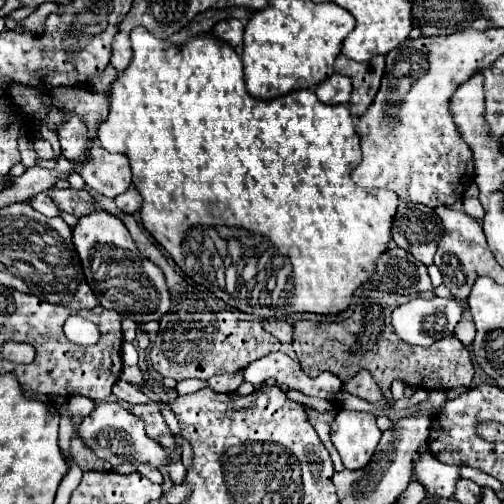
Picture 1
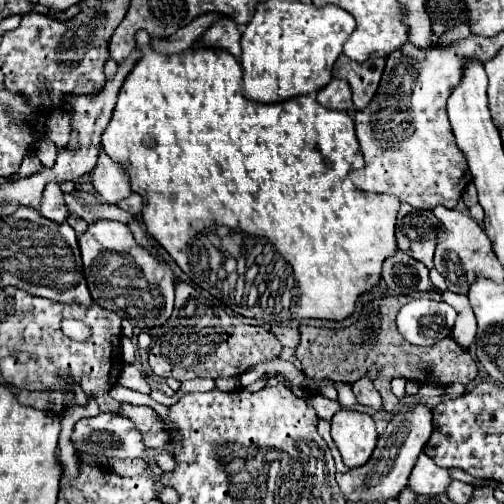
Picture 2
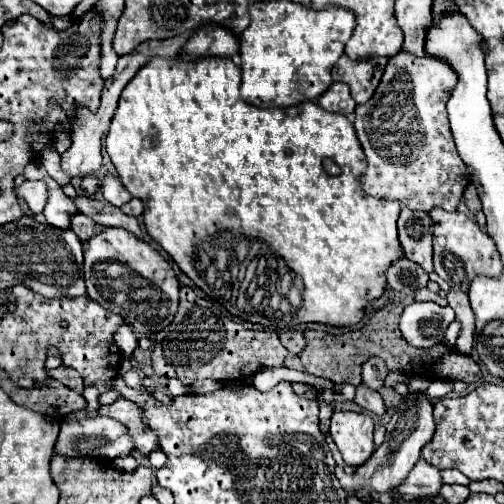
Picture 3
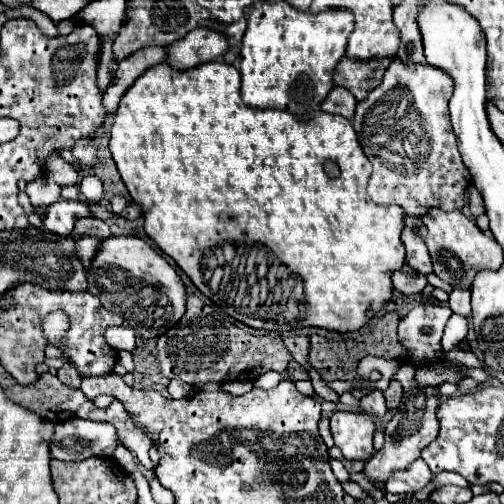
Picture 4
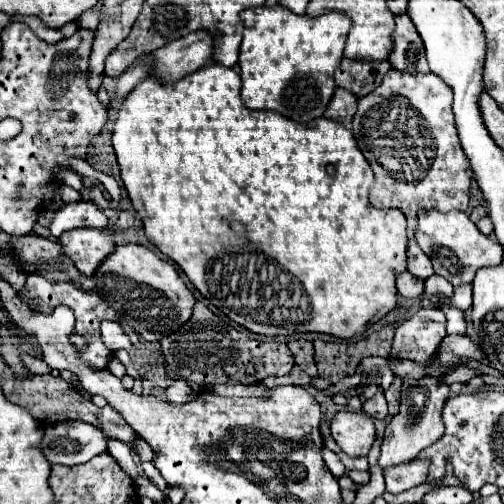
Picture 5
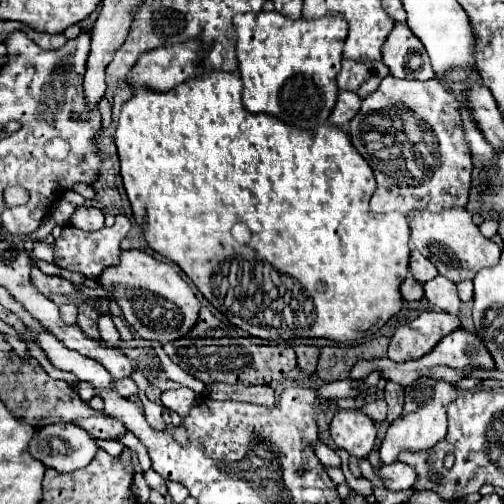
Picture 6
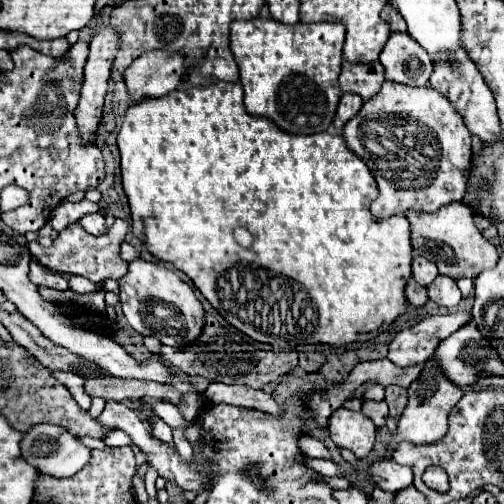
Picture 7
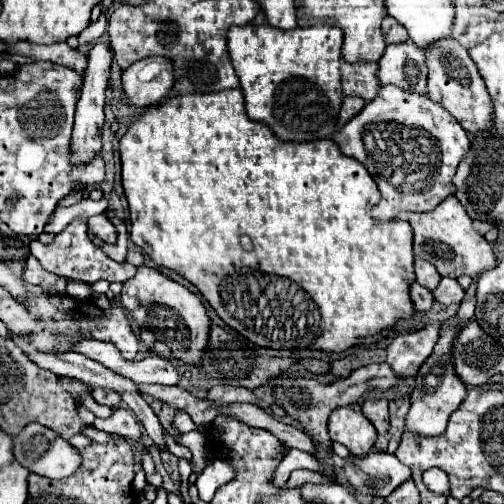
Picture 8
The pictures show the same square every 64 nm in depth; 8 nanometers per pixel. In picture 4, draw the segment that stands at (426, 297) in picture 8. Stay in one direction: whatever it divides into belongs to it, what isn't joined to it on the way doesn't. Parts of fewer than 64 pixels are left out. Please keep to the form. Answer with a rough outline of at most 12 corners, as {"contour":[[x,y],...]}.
{"contour":[[408,264],[392,272],[392,284],[402,294],[418,294],[426,276]]}

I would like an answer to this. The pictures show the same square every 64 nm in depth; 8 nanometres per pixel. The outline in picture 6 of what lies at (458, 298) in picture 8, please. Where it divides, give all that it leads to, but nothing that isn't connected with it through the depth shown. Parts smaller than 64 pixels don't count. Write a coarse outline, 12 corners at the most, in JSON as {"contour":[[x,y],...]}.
{"contour":[[442,276],[424,284],[424,296],[440,310],[458,316],[456,286]]}

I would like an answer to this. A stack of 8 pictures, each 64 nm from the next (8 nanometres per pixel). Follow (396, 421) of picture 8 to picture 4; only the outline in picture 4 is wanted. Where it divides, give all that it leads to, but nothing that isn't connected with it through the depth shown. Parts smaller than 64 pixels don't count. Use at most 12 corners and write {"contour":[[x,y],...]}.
{"contour":[[391,381],[383,394],[388,408],[398,408],[403,389]]}

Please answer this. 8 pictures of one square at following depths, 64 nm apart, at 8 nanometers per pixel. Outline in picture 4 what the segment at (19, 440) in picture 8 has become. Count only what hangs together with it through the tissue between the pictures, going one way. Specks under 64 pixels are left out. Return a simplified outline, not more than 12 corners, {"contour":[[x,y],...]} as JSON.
{"contour":[[58,422],[52,458],[112,458],[122,444],[110,422]]}

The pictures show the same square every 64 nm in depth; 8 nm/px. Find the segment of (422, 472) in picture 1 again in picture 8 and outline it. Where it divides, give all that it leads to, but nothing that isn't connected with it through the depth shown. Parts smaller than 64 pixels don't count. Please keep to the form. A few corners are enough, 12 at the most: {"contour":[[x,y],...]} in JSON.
{"contour":[[388,452],[346,464],[356,492],[390,496],[410,470]]}

